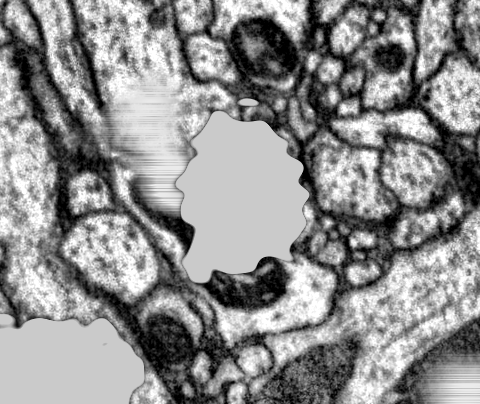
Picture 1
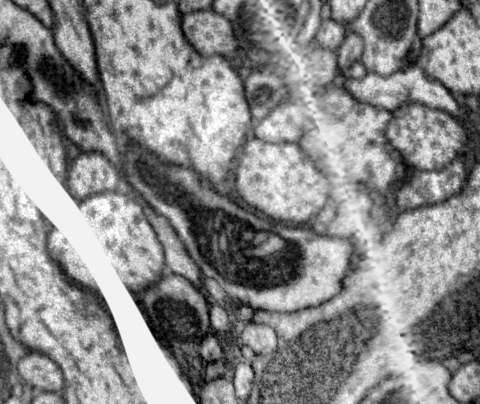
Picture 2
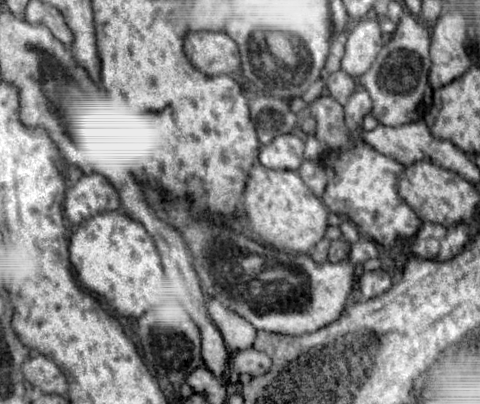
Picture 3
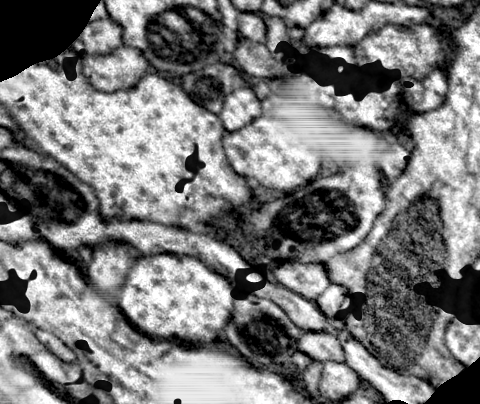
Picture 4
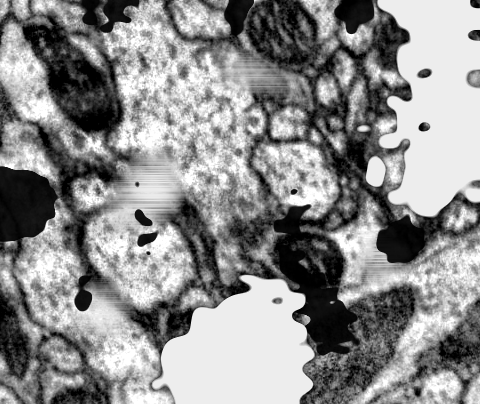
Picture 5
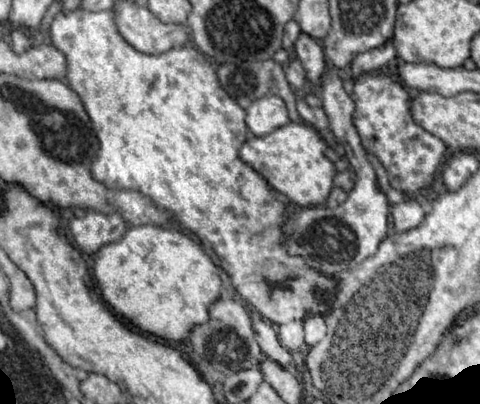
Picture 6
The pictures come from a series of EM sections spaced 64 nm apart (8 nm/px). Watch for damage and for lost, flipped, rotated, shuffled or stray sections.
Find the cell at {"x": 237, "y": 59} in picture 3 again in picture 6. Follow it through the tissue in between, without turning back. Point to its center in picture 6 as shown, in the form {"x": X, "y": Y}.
{"x": 147, "y": 33}

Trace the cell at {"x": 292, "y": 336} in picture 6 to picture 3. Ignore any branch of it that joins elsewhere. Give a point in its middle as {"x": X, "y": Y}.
{"x": 254, "y": 362}

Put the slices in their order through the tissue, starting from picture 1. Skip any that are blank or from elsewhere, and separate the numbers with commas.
1, 2, 3, 4, 5, 6

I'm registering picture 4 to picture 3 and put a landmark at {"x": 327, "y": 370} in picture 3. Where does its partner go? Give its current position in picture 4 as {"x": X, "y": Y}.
{"x": 402, "y": 259}

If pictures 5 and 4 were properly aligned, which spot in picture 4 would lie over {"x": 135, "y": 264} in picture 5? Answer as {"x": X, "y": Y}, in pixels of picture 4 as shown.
{"x": 185, "y": 311}

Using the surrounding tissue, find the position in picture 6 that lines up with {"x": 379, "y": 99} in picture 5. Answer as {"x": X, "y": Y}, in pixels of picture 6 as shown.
{"x": 351, "y": 69}

